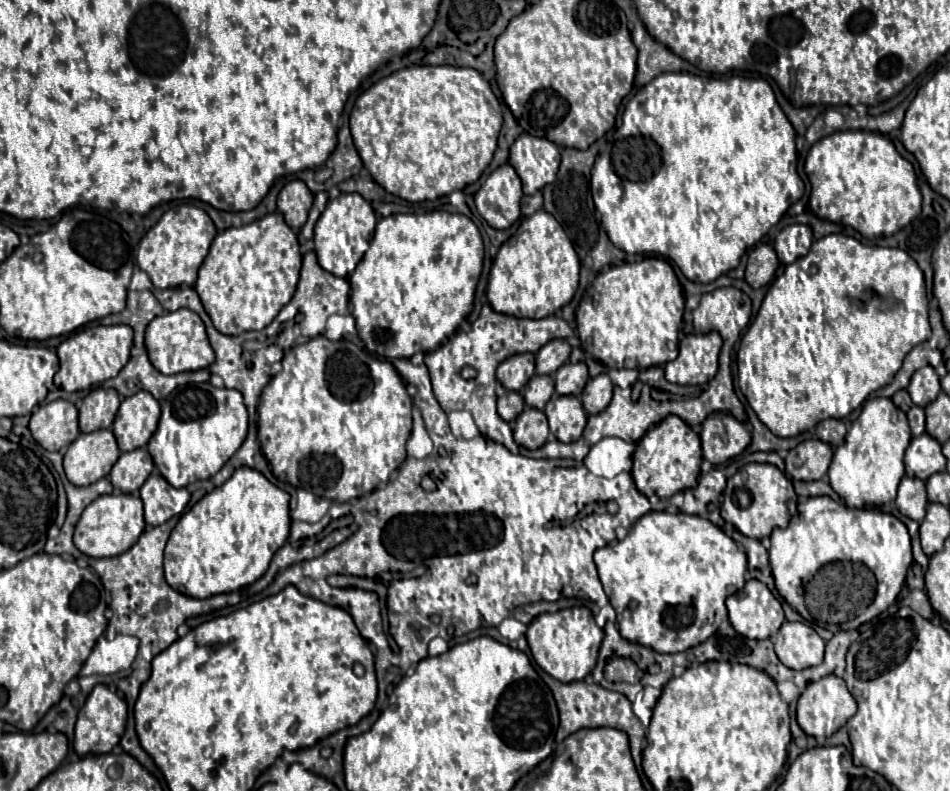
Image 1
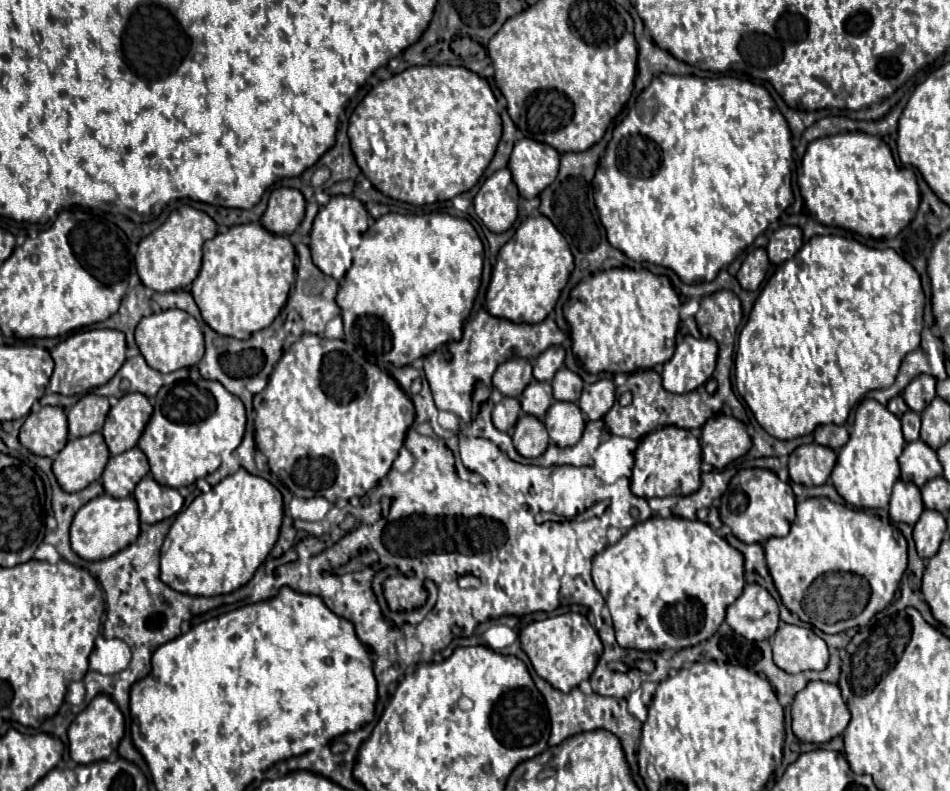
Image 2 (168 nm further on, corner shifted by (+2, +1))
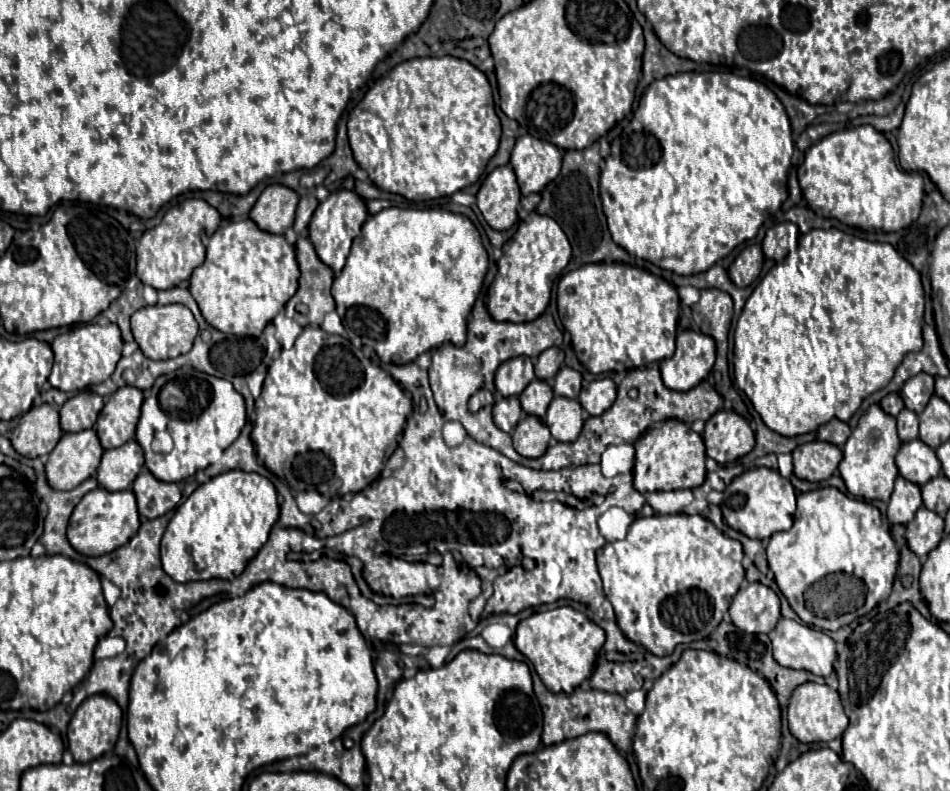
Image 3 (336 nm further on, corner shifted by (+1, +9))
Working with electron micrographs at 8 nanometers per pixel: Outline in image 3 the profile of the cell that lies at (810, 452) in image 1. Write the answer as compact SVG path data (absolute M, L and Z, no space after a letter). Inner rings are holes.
M827 441L803 443L793 451L795 475L805 481L825 481L833 475L843 453L837 445Z

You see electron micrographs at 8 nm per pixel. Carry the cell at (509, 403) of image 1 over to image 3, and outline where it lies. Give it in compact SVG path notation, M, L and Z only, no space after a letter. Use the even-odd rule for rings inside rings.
M503 397L493 405L493 421L503 431L511 431L521 419L521 413L523 409L517 397Z

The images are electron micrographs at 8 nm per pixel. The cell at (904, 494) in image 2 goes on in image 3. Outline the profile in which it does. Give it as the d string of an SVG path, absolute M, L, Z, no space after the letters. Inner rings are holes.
M897 477L895 481L895 491L891 495L891 501L887 505L887 517L891 523L901 523L907 525L913 517L915 511L923 505L921 501L921 489L919 485Z

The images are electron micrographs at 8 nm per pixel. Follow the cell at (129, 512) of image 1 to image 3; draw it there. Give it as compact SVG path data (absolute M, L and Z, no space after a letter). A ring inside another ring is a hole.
M97 487L89 491L75 507L69 519L67 537L73 549L77 549L83 555L97 557L125 545L125 541L129 541L129 537L133 537L137 529L139 529L139 513L137 513L137 501L133 497L133 491L111 493L103 487Z

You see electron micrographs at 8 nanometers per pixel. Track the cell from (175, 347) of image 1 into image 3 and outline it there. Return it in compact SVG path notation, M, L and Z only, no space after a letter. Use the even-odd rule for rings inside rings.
M173 303L173 305L153 305L153 307L139 309L131 317L131 331L133 331L137 345L145 353L145 357L173 359L183 353L189 353L189 349L193 347L193 341L199 333L199 325L197 325L193 313L185 305Z

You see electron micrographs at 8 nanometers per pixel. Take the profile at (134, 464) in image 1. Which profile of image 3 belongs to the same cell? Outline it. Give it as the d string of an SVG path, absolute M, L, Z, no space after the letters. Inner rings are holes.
M127 441L121 447L103 453L97 469L97 481L107 491L125 491L131 487L143 467L143 449L137 441Z

